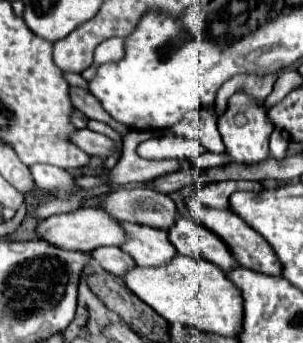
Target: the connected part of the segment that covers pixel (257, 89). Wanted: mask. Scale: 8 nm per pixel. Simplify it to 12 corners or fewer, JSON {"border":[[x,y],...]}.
{"border":[[238,75],[216,95],[216,117],[228,109],[228,99],[242,91],[264,101],[276,75]]}

